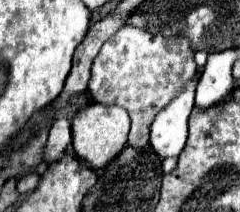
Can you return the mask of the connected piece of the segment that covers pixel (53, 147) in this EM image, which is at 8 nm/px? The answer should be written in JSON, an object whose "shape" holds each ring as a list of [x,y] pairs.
{"shape":[[[60,117],[54,121],[54,125],[50,127],[50,135],[48,135],[48,143],[44,147],[44,155],[42,159],[46,163],[54,163],[58,157],[62,157],[66,145],[72,143],[72,131],[70,131],[70,121]]]}

